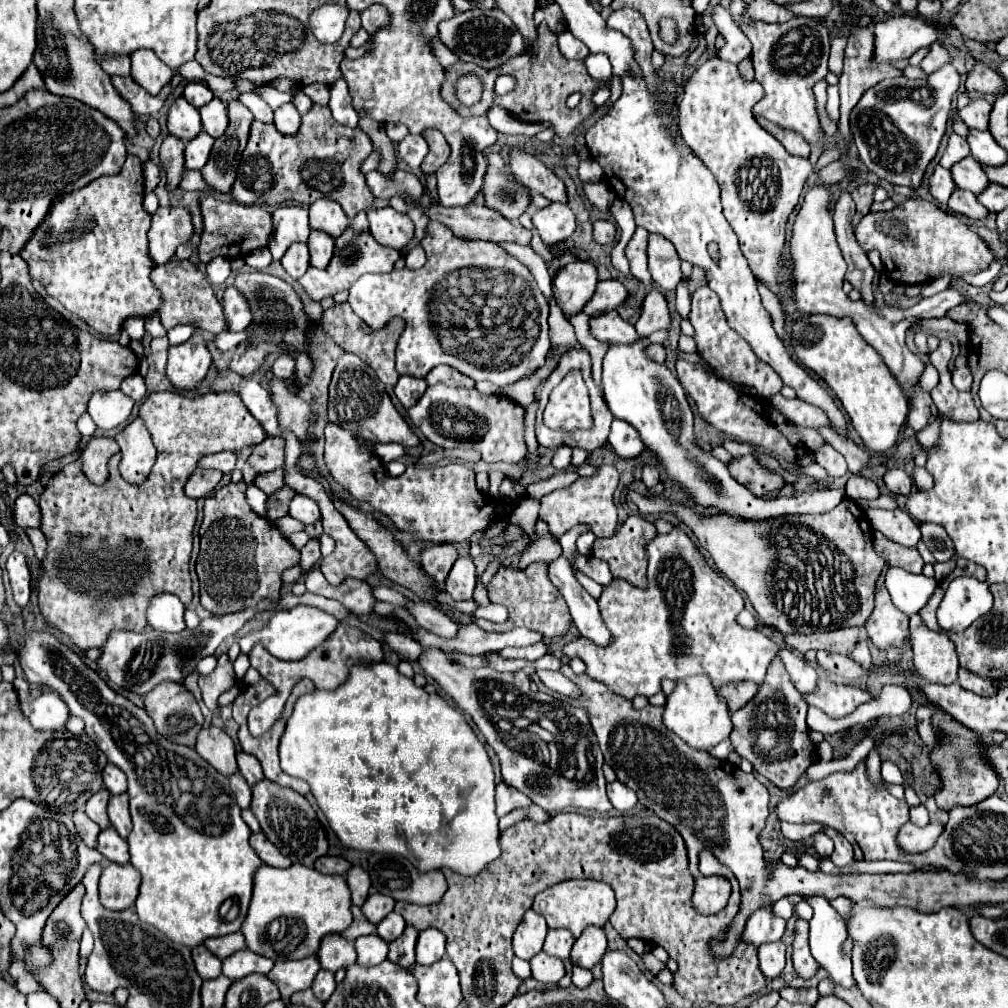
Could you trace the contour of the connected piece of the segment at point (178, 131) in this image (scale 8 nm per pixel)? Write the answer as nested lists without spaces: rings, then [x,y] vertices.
[[[177,97],[173,101],[173,105],[169,107],[167,129],[175,137],[179,137],[183,141],[191,141],[193,137],[197,137],[201,133],[199,111],[191,103],[187,103],[183,97]]]

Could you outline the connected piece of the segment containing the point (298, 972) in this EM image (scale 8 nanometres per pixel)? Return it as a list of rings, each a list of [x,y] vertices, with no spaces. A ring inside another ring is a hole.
[[[315,955],[299,959],[299,961],[281,961],[267,973],[267,977],[277,985],[283,997],[291,997],[297,991],[305,991],[311,987],[317,971],[319,961]]]

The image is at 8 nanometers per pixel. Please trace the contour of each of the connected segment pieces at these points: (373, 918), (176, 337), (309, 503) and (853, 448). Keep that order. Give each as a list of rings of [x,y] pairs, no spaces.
[[[375,893],[375,895],[369,895],[367,901],[363,903],[361,911],[363,915],[371,921],[371,923],[379,923],[383,917],[387,917],[395,907],[395,899],[393,897],[387,897],[387,895],[381,895],[381,893]]]
[[[181,325],[181,327],[175,327],[169,331],[169,335],[173,335],[173,343],[183,343],[185,339],[189,339],[193,333],[195,333],[195,325]]]
[[[293,495],[289,503],[289,515],[293,519],[299,519],[303,525],[311,525],[321,517],[317,503],[305,495]]]
[[[817,429],[817,433],[833,445],[833,449],[837,449],[848,466],[848,470],[852,473],[858,473],[859,467],[863,467],[869,460],[866,460],[866,451],[858,447],[851,439],[841,439],[839,435],[835,435],[833,429]]]

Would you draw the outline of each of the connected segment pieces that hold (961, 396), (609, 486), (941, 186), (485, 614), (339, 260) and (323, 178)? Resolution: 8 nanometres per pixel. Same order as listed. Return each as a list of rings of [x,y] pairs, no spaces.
[[[931,391],[931,399],[939,413],[949,415],[955,421],[977,421],[979,411],[971,399],[971,393],[963,391]]]
[[[599,465],[595,475],[579,477],[573,485],[565,487],[565,489],[557,489],[549,495],[543,495],[539,517],[543,521],[547,521],[549,531],[553,535],[563,535],[571,527],[585,523],[585,525],[589,525],[589,531],[595,533],[595,537],[605,537],[605,539],[613,537],[615,529],[617,529],[617,517],[619,517],[617,505],[613,501],[617,483],[619,483],[617,469],[613,465]]]
[[[937,165],[933,175],[929,177],[929,193],[935,197],[935,201],[939,201],[941,205],[947,205],[953,189],[955,189],[955,183],[951,179],[951,171]]]
[[[490,603],[485,607],[478,607],[474,612],[475,618],[484,618],[486,620],[503,623],[507,619],[507,609],[504,606]]]
[[[351,225],[343,231],[343,235],[339,235],[335,239],[335,253],[331,263],[327,265],[327,269],[315,269],[309,267],[307,273],[299,279],[303,291],[315,299],[321,301],[325,297],[333,297],[337,291],[349,291],[349,287],[353,285],[353,281],[357,281],[361,275],[365,273],[389,273],[393,271],[395,261],[399,259],[399,251],[395,249],[387,249],[385,245],[379,245],[373,237],[371,231],[353,231]]]
[[[313,105],[313,109],[303,115],[303,123],[299,133],[295,135],[281,135],[277,133],[275,125],[267,125],[261,121],[253,121],[251,125],[251,137],[243,151],[241,165],[237,169],[235,183],[231,185],[229,197],[243,205],[281,205],[283,201],[289,201],[291,197],[325,197],[341,203],[345,215],[353,219],[359,211],[369,209],[373,203],[373,193],[365,183],[365,177],[361,175],[359,167],[363,159],[367,159],[371,153],[371,139],[361,129],[351,129],[345,125],[339,125],[329,107]]]

